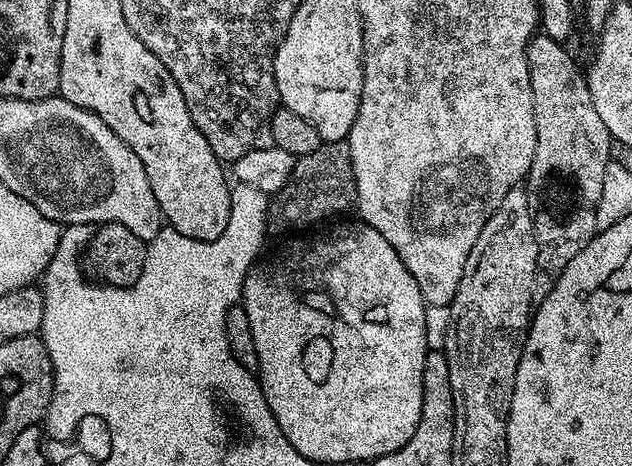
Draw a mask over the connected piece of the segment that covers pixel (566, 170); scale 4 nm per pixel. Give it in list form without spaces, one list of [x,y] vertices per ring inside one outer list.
[[[535,33],[526,50],[538,134],[536,153],[524,180],[538,246],[532,289],[534,305],[544,301],[568,261],[572,261],[599,230],[598,202],[602,200],[606,169],[612,162],[608,125],[604,125],[600,113],[596,113],[586,80],[564,48],[561,42],[544,33]]]

